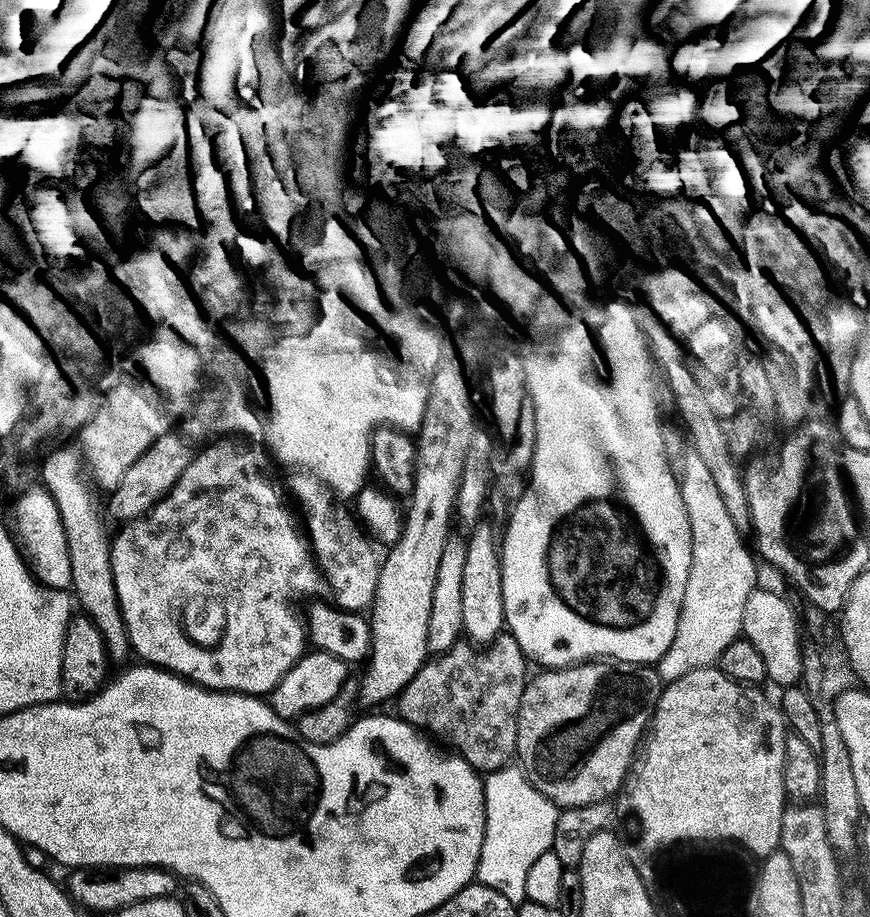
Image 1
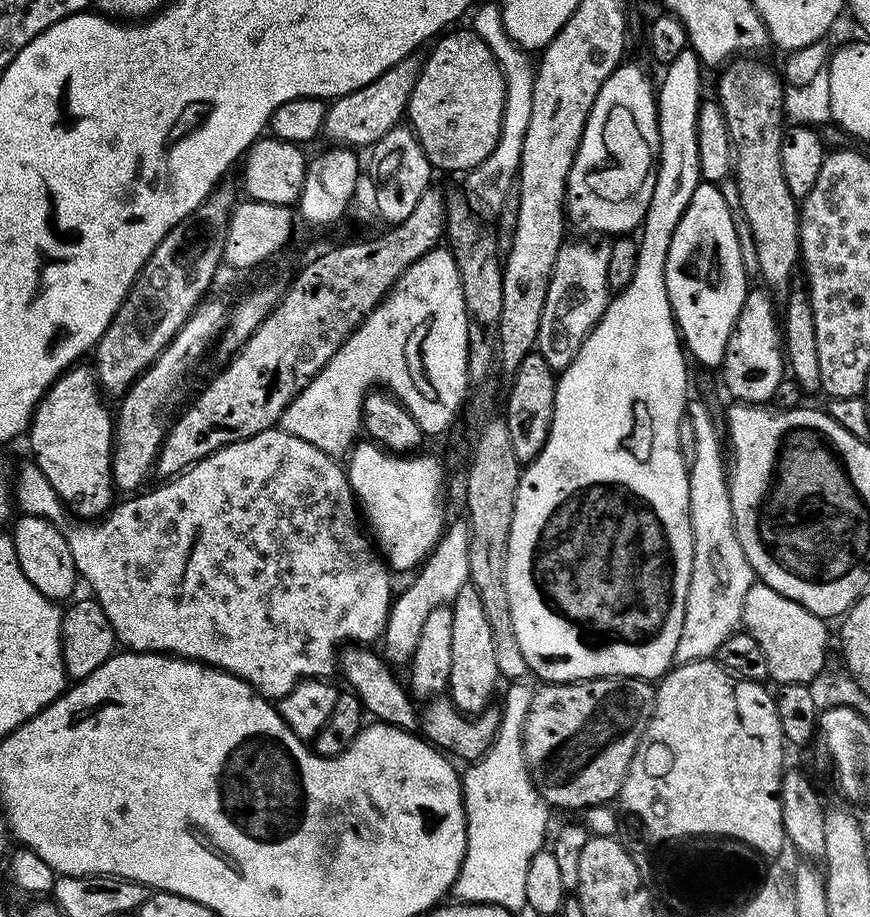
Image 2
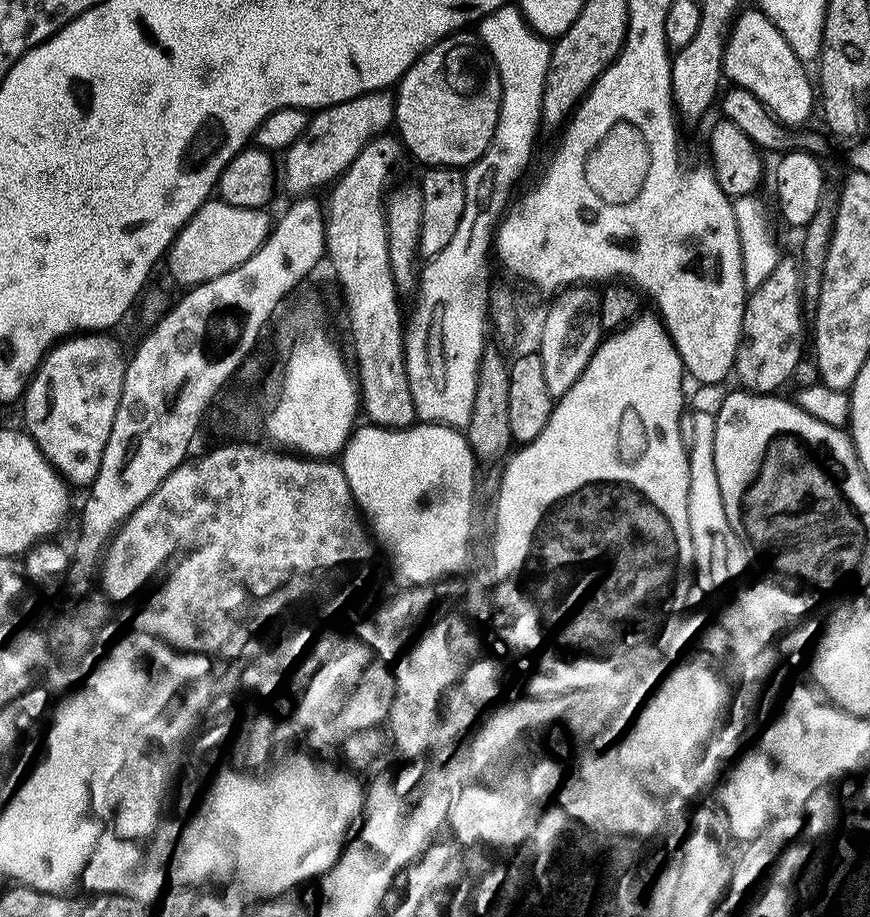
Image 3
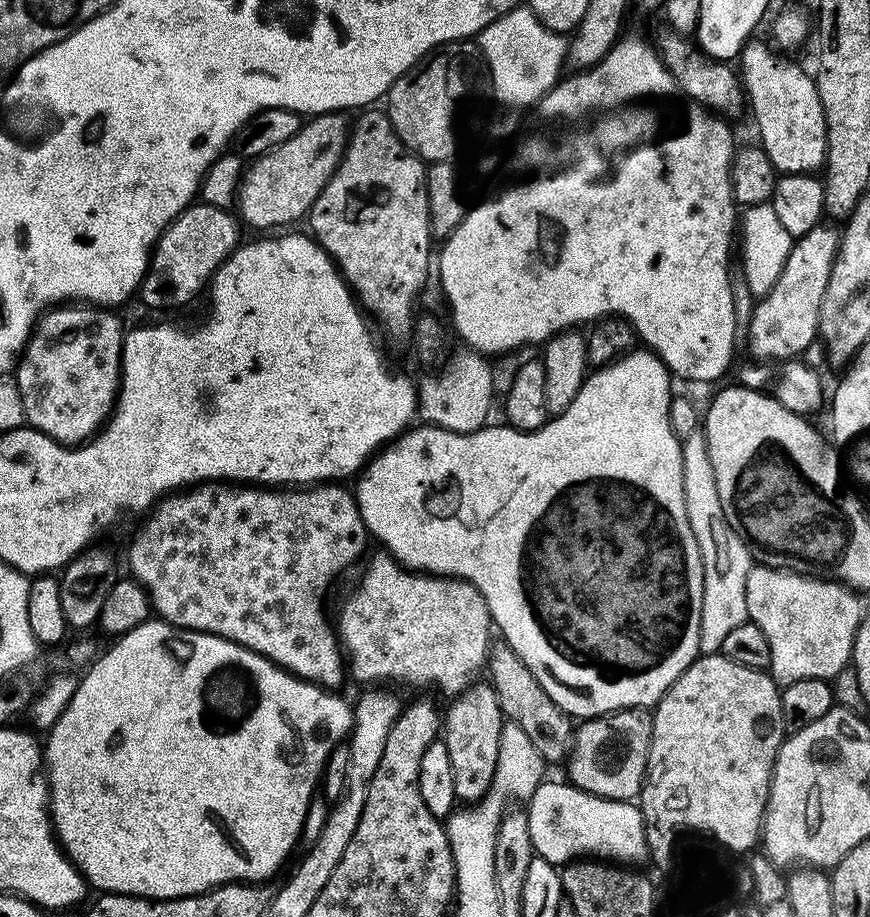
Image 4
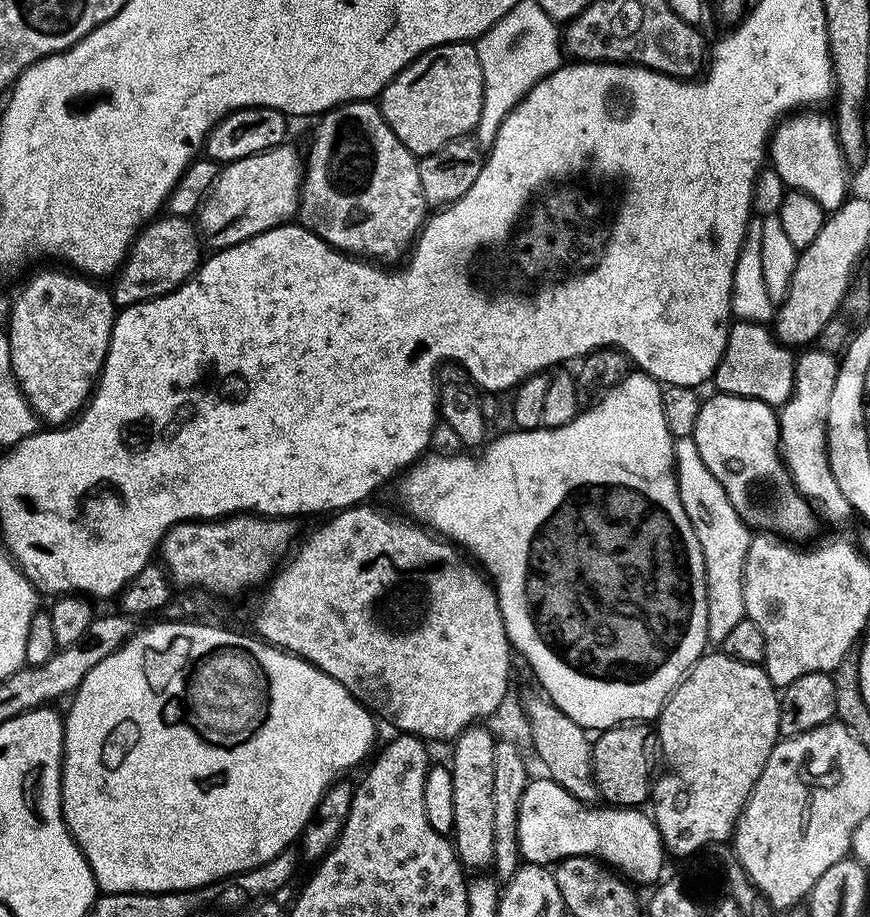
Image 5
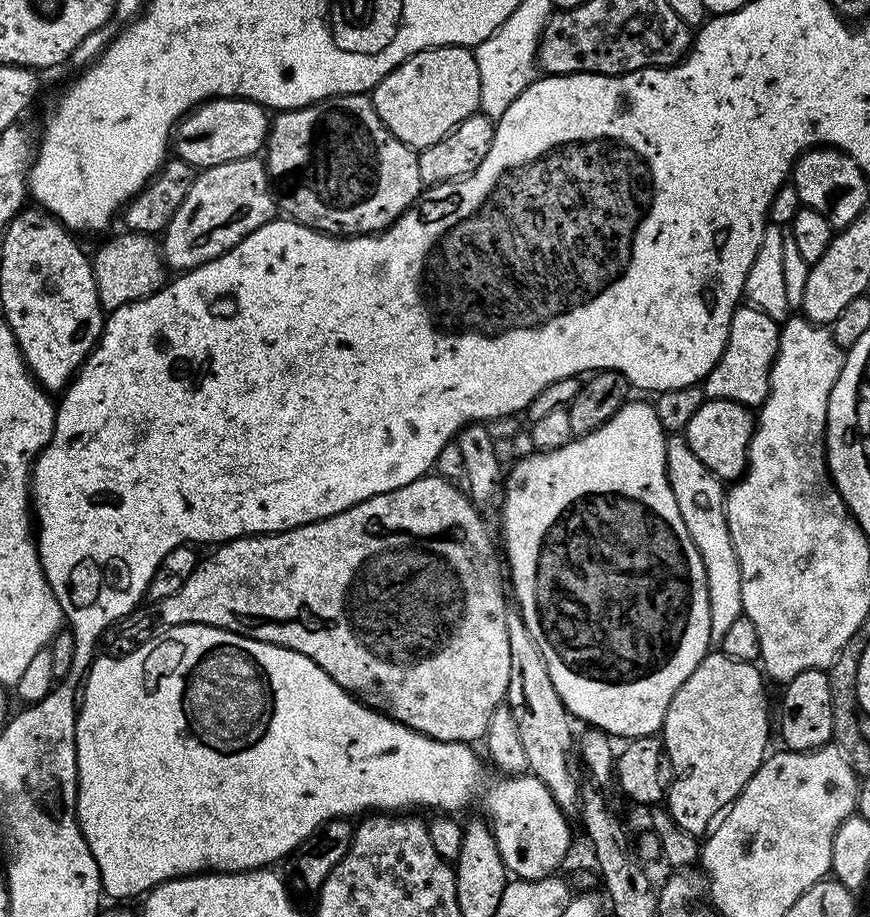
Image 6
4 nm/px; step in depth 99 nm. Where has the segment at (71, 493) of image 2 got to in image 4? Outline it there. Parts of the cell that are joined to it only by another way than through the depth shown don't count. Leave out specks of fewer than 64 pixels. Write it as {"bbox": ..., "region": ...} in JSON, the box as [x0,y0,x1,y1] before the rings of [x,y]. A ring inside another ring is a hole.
{"bbox":[14,306,126,446],"region":[[[56,306],[45,311],[40,319],[36,321],[36,326],[28,337],[28,345],[24,348],[24,354],[20,357],[19,364],[14,369],[14,383],[20,392],[22,406],[24,407],[24,419],[37,433],[42,436],[49,436],[52,440],[57,440],[59,444],[65,446],[79,446],[92,439],[100,431],[102,425],[114,411],[116,397],[120,390],[120,356],[124,352],[124,338],[126,327],[115,316],[115,311],[104,306]]]}

